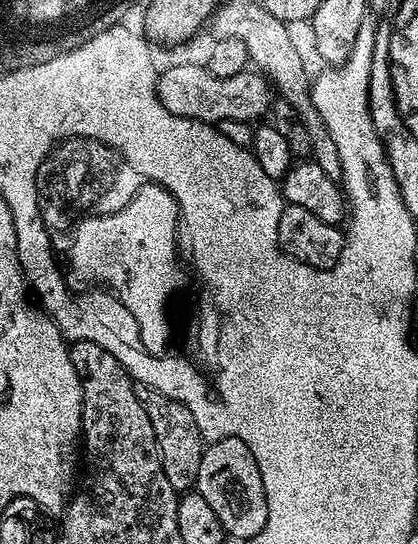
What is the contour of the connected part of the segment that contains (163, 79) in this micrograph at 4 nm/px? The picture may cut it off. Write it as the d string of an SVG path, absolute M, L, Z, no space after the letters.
M204 64L173 65L170 69L162 68L157 75L157 98L171 115L195 119L206 123L218 123L223 120L239 120L257 123L270 112L271 85L264 76L254 71L231 75L231 79L219 79L211 75Z

